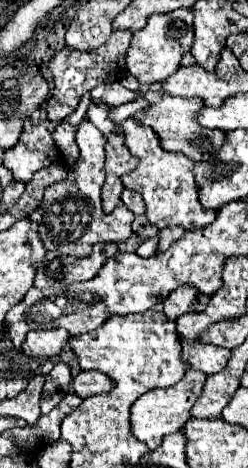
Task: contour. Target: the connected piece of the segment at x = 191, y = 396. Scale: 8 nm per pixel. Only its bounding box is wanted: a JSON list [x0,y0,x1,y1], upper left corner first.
[131,369,207,449]

